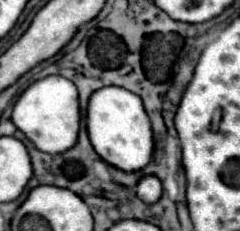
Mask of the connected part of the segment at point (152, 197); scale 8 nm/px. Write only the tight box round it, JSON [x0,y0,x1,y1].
[135,175,163,203]

